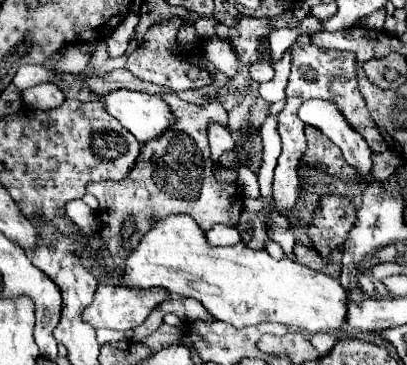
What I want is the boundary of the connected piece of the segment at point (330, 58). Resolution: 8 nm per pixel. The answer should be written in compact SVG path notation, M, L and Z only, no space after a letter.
M296 45L290 49L290 57L292 57L292 71L288 77L288 87L286 87L286 95L288 95L288 103L286 107L298 109L306 99L330 99L334 101L340 111L346 115L348 123L360 131L366 139L366 143L370 145L372 151L386 151L388 145L386 141L382 141L382 135L378 133L376 123L370 119L364 99L356 89L356 69L354 69L354 53L346 53L346 51L332 51L332 49L318 49L316 45L308 45L306 49L298 49Z

